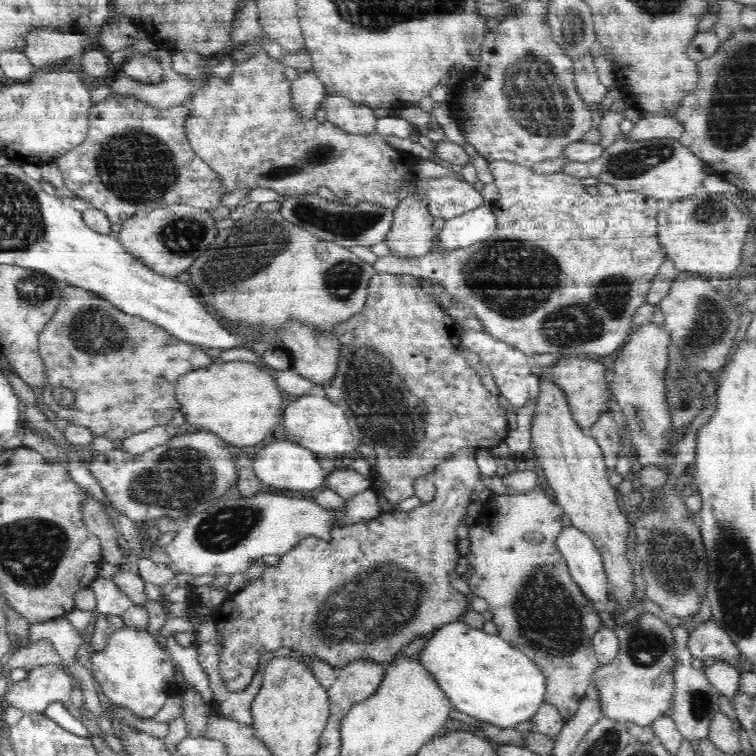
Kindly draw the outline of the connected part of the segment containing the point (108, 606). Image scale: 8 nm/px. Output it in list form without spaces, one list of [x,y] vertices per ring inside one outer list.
[[[96,577],[90,588],[96,595],[96,606],[94,611],[96,615],[114,615],[121,616],[133,604],[113,580]]]

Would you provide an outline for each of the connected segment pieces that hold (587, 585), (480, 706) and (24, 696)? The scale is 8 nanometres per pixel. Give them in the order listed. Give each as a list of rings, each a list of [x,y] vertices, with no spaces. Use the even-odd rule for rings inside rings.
[[[570,524],[563,528],[555,543],[566,560],[574,583],[584,595],[590,600],[607,600],[608,579],[594,541]]]
[[[461,619],[438,627],[433,632],[432,637],[427,640],[424,648],[420,651],[420,660],[422,660],[423,667],[434,676],[436,684],[439,684],[439,687],[443,689],[444,694],[451,700],[455,710],[464,712],[464,714],[468,714],[468,716],[474,716],[474,718],[493,724],[494,726],[514,728],[517,724],[520,724],[520,722],[531,720],[536,712],[539,711],[540,706],[542,706],[542,703],[544,703],[544,699],[546,698],[547,679],[546,676],[543,675],[543,672],[540,672],[539,665],[530,662],[520,650],[516,650],[516,646],[508,644],[508,641],[504,640],[500,635],[484,633],[482,629],[476,629],[466,625]]]
[[[61,665],[35,667],[26,680],[11,683],[1,705],[19,708],[26,713],[43,714],[46,709],[63,704],[76,719],[82,718],[79,708],[70,703],[76,680]]]

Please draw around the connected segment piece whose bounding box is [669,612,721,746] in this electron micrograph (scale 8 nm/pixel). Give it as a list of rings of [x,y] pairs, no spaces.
[[[698,612],[691,614],[689,617],[683,619],[683,621],[676,628],[672,628],[672,634],[674,636],[675,641],[675,671],[673,672],[673,679],[675,680],[675,691],[671,698],[671,706],[669,714],[674,720],[676,728],[678,732],[682,735],[684,740],[688,740],[691,744],[696,746],[702,738],[708,736],[709,726],[711,720],[716,716],[716,714],[720,713],[720,706],[718,705],[718,690],[717,688],[707,680],[707,676],[705,675],[705,671],[703,668],[697,669],[692,665],[692,660],[694,659],[689,651],[689,638],[690,633],[688,633],[688,628],[684,625],[684,620],[688,620],[689,618],[694,618],[698,616]]]

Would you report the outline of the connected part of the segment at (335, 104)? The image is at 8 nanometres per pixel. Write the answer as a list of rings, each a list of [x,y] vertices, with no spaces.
[[[330,95],[322,102],[326,110],[325,120],[355,135],[367,135],[375,132],[377,121],[373,108],[357,103],[342,95]]]

